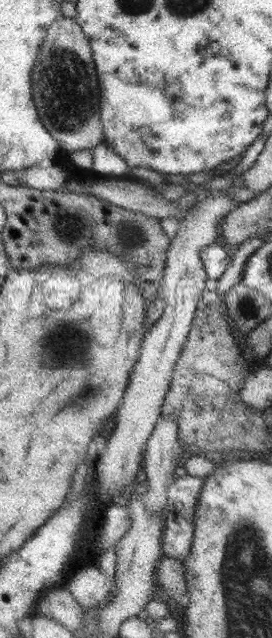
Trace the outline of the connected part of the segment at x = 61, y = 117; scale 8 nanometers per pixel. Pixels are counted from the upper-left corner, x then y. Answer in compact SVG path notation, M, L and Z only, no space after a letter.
M60 16L49 27L32 72L32 91L41 123L67 152L92 150L104 142L99 118L101 88L92 48L82 28L72 18Z

